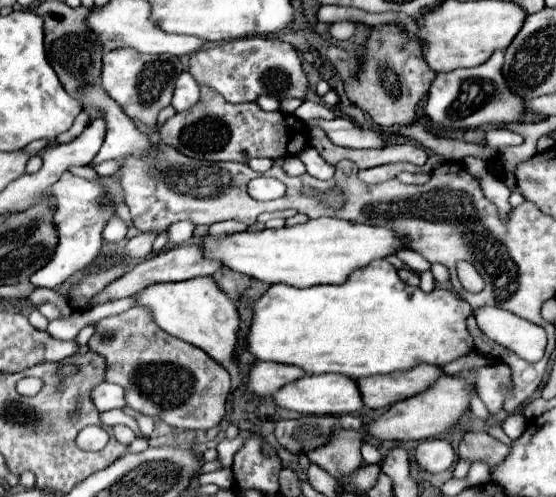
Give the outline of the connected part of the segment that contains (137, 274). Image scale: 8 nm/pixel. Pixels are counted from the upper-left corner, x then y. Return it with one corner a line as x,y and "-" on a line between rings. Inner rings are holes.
195,244
173,246
173,248
165,250
165,252
159,252
155,256
145,258
143,262
135,264
129,274
125,274
123,278
119,278
111,286
107,286
103,290
103,294
99,294
93,302
95,304
103,304
103,302
109,302
111,298
113,300
127,298
127,294
135,294
135,292
143,290
145,286
149,286
153,282
179,282
179,280
189,280
189,278
197,278
197,276
211,276
215,270
219,270
219,264
211,262
211,260
205,260
203,254
201,254
201,250
199,250
199,246
195,246

